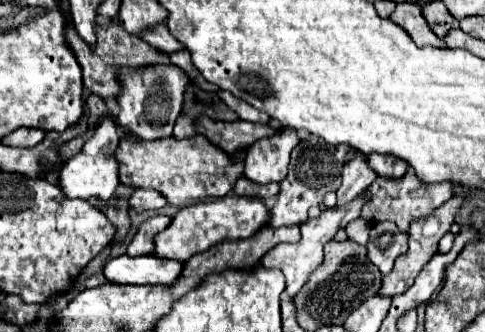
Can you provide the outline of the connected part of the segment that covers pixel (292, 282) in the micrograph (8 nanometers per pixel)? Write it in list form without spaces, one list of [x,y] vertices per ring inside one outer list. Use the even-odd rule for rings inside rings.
[[[359,195],[355,201],[351,201],[351,205],[343,205],[343,209],[339,209],[339,207],[327,207],[327,209],[323,209],[317,219],[307,219],[301,225],[301,241],[299,243],[281,243],[281,245],[273,247],[259,261],[259,265],[281,269],[283,275],[285,275],[285,279],[287,279],[287,289],[285,291],[287,291],[289,297],[295,297],[299,293],[299,289],[305,285],[305,281],[311,275],[311,271],[323,263],[323,245],[327,241],[331,241],[341,227],[345,227],[349,221],[353,221],[353,219],[357,219],[361,215],[363,201],[365,201],[365,197]]]

